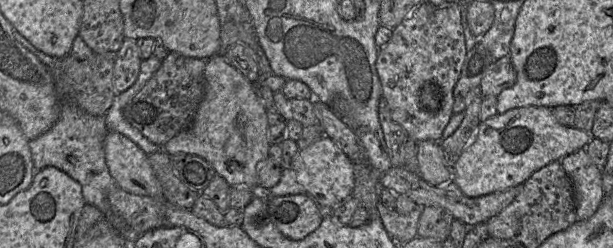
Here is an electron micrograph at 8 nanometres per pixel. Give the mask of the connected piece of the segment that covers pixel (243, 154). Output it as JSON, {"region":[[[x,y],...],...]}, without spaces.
{"region":[[[222,55],[207,60],[205,95],[191,126],[164,145],[169,155],[192,154],[208,161],[230,186],[254,189],[258,186],[258,164],[269,157],[267,110],[251,83]]]}

